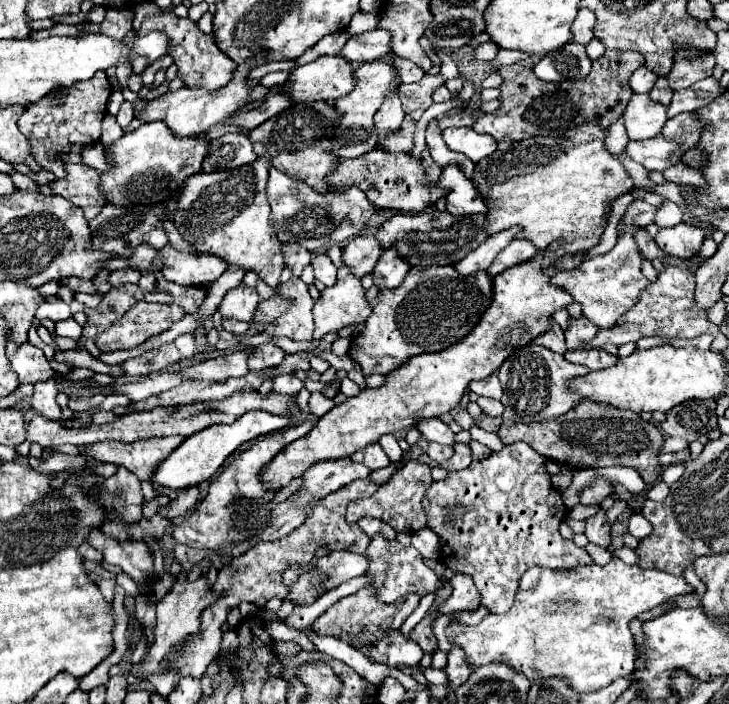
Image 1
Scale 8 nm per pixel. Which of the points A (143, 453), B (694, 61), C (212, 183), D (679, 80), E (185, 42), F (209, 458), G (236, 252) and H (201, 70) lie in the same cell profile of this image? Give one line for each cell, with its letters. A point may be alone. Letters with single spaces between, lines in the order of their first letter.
A
B D
C G
E H
F

